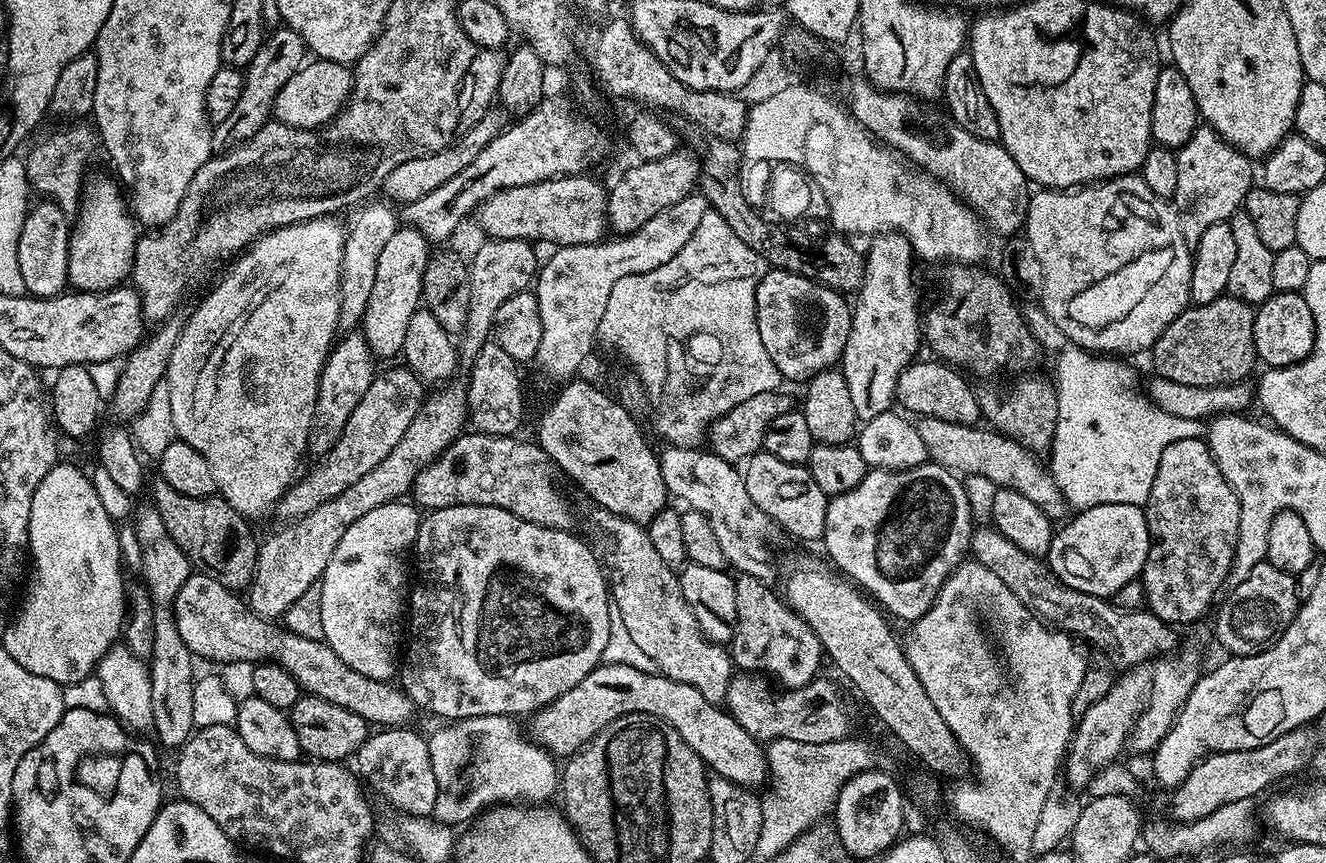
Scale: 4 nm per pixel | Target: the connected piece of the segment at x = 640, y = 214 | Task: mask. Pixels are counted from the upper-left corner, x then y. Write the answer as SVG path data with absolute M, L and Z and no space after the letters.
M675 150L657 160L634 163L632 169L608 193L608 228L616 234L627 234L645 226L660 210L686 198L697 187L701 170L700 161L688 152Z

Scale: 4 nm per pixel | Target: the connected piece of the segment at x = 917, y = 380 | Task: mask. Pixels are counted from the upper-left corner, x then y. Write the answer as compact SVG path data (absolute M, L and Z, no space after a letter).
M936 358L931 359L917 359L908 364L906 370L902 370L896 387L895 403L901 404L899 407L905 413L916 418L929 416L951 424L975 425L976 419L981 419L982 416L982 400L978 392L976 396L975 390L960 377L963 375L953 365L945 364Z

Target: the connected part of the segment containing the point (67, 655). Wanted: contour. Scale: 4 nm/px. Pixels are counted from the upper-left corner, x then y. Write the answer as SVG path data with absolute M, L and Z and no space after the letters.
M72 462L56 463L46 478L38 482L30 506L28 550L32 581L20 604L21 612L11 617L7 630L2 633L2 646L14 662L42 678L50 678L61 686L82 682L82 678L95 673L101 658L121 639L126 619L126 583L118 524L112 521L91 478Z

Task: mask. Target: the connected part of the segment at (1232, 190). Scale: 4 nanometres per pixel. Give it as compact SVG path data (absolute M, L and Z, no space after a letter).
M1198 126L1190 142L1186 142L1178 149L1176 157L1178 158L1178 190L1174 197L1176 217L1182 230L1182 238L1188 245L1194 246L1209 226L1231 221L1232 215L1241 211L1246 194L1254 187L1253 161L1243 152L1239 152L1230 142L1223 140L1213 128L1207 126Z

